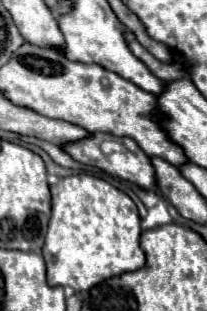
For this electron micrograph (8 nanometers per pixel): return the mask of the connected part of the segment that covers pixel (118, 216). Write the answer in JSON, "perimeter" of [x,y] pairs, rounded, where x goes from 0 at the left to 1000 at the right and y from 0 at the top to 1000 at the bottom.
{"perimeter":[[[430,559],[285,572],[246,598],[256,682],[208,785],[237,920],[343,920],[353,932],[430,932],[459,913],[594,875],[700,855],[700,810],[671,791],[671,688],[643,643],[507,585]]]}

